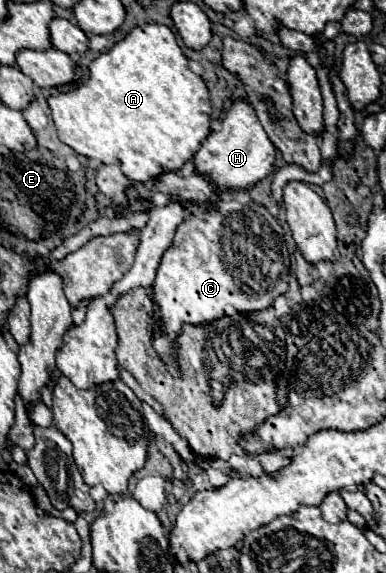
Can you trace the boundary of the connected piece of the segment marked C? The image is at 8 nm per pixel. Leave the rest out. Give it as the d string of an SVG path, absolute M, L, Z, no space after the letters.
M222 198L210 206L210 210L198 206L194 212L178 226L172 246L164 252L162 262L158 266L158 274L152 286L154 300L154 320L158 328L152 334L154 350L160 354L166 370L172 376L178 376L178 350L176 340L182 326L208 326L216 318L232 316L232 314L250 314L272 306L274 298L288 292L288 272L290 258L284 244L284 230L278 220L260 204L252 200L236 200Z

